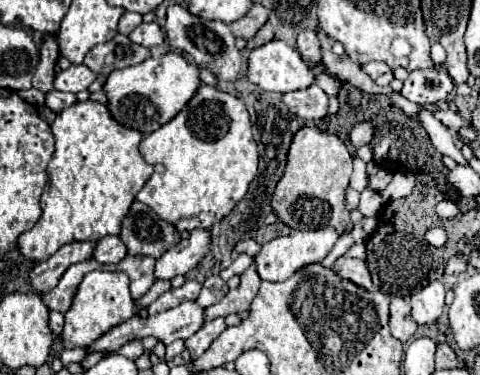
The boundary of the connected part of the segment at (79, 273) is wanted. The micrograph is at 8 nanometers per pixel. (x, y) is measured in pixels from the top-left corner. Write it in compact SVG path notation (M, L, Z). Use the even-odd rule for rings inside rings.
M93 258L83 260L83 262L77 262L77 264L69 266L69 268L65 270L65 274L63 274L61 280L59 280L59 284L57 284L53 290L49 290L49 292L43 296L43 300L45 300L45 304L47 304L49 310L57 310L57 312L65 314L65 312L69 310L71 300L73 300L73 296L75 296L75 292L77 292L77 286L81 284L81 280L83 280L85 274L89 274L91 270L117 270L117 268L121 270L123 266L121 266L121 264L117 264L117 266L99 264L99 262L95 262Z

